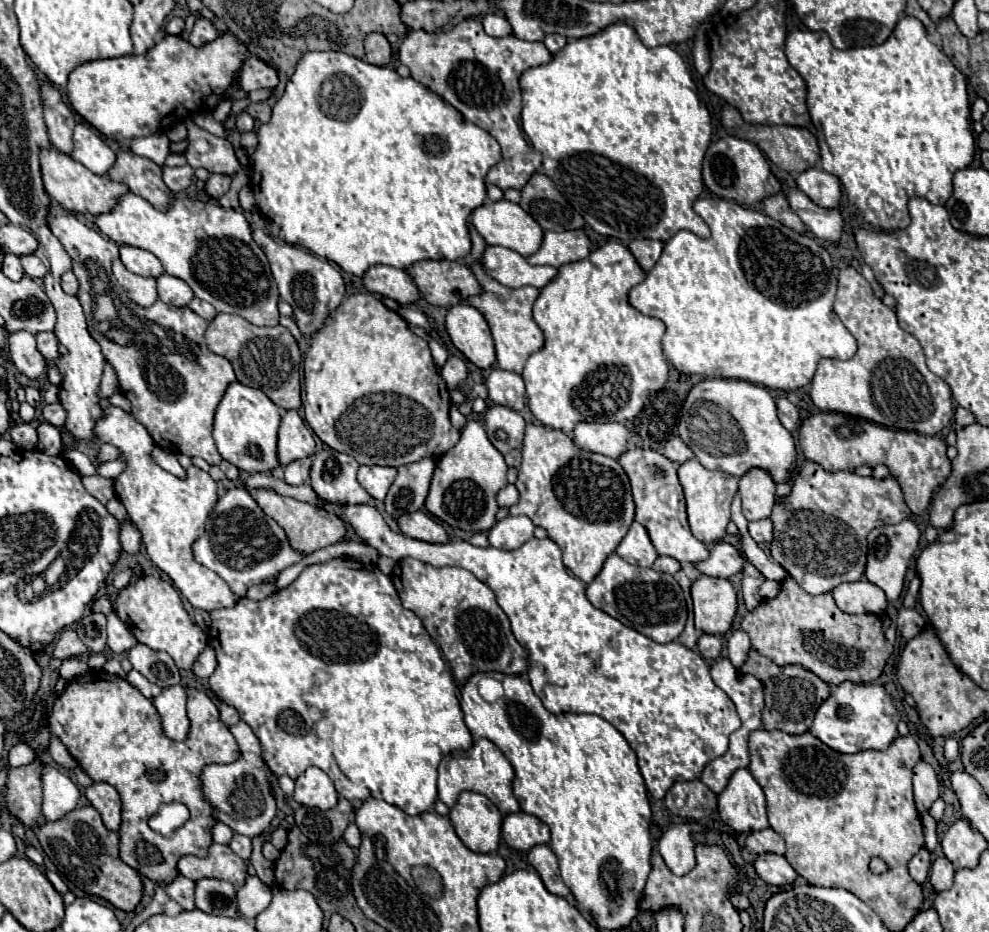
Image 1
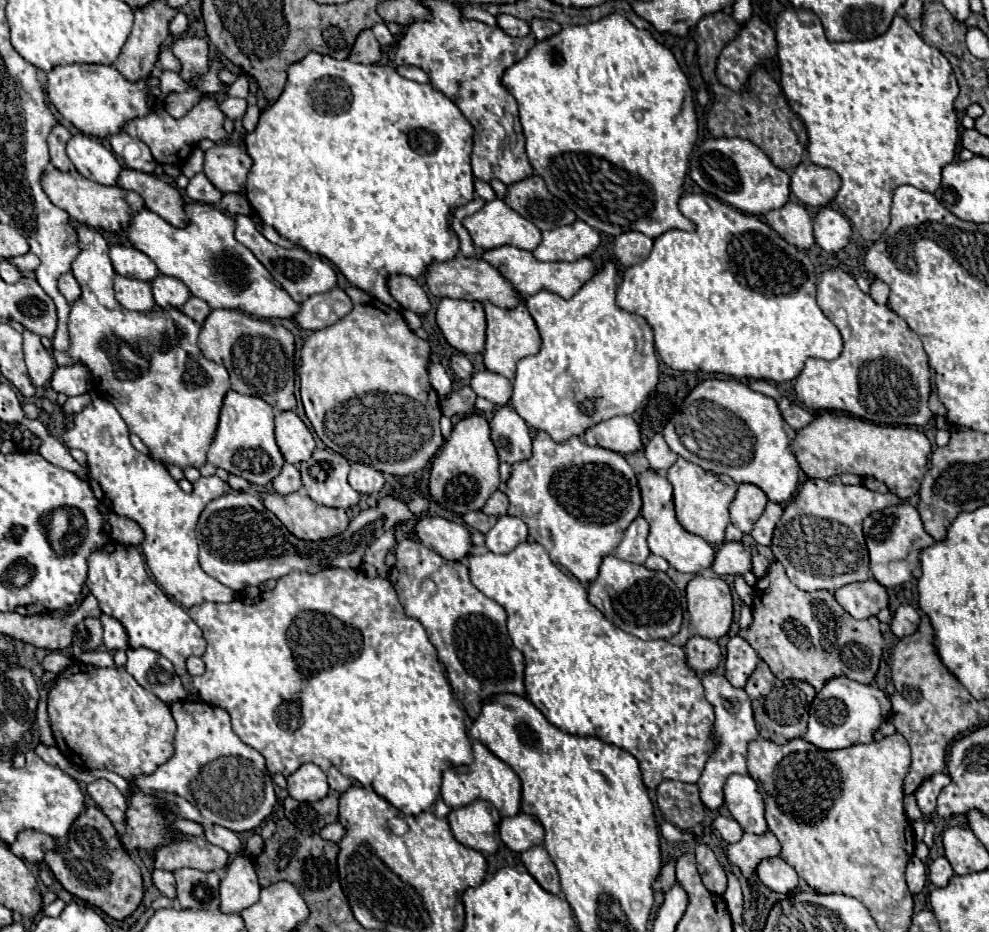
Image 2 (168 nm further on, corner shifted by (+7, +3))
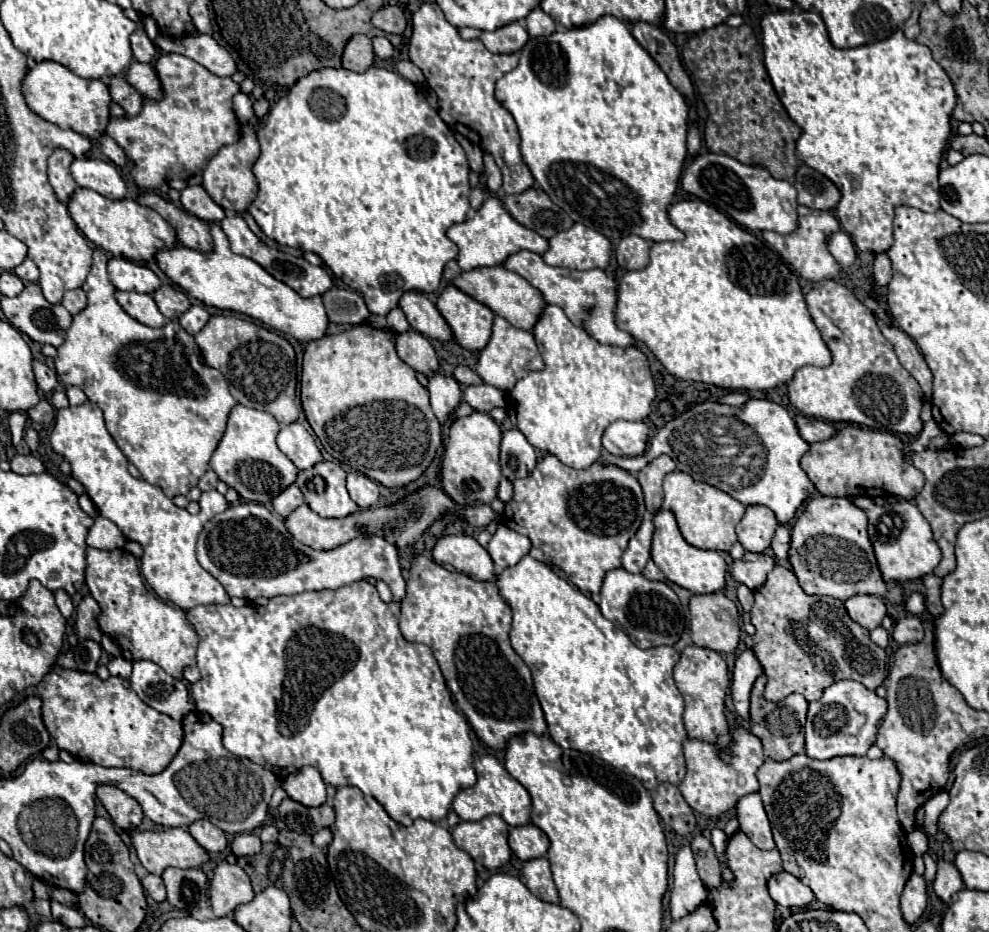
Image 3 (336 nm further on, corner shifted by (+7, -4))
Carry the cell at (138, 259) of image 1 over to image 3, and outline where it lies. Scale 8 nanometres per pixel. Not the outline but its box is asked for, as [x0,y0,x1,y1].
[108,257,160,293]

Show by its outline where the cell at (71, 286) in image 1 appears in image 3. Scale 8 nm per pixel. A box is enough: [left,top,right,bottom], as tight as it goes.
[62,289,86,313]

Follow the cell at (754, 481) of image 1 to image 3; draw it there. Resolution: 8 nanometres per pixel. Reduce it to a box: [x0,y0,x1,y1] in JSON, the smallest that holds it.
[736,505,778,553]

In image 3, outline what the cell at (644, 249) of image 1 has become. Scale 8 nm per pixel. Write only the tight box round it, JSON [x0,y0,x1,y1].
[616,235,650,269]

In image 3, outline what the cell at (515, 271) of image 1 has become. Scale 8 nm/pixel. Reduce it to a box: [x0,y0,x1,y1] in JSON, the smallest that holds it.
[504,251,636,347]

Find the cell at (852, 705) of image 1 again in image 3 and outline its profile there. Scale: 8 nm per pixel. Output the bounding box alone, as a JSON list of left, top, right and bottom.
[806,679,886,759]

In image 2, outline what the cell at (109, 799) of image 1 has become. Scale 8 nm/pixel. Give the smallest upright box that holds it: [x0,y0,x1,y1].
[86,778,128,824]

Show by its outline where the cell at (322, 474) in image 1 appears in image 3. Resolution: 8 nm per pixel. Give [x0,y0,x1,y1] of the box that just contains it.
[296,461,360,517]

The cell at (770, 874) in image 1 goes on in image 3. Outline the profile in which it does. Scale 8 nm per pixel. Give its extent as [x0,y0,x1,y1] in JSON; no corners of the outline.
[768,871,814,909]

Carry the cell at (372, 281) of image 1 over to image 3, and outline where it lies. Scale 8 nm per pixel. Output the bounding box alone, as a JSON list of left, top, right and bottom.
[398,291,454,341]

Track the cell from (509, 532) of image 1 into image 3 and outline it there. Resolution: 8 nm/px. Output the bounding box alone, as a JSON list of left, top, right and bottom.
[488,525,532,569]

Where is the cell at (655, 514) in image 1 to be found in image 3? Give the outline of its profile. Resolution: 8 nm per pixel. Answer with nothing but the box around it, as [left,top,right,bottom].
[652,509,726,593]

